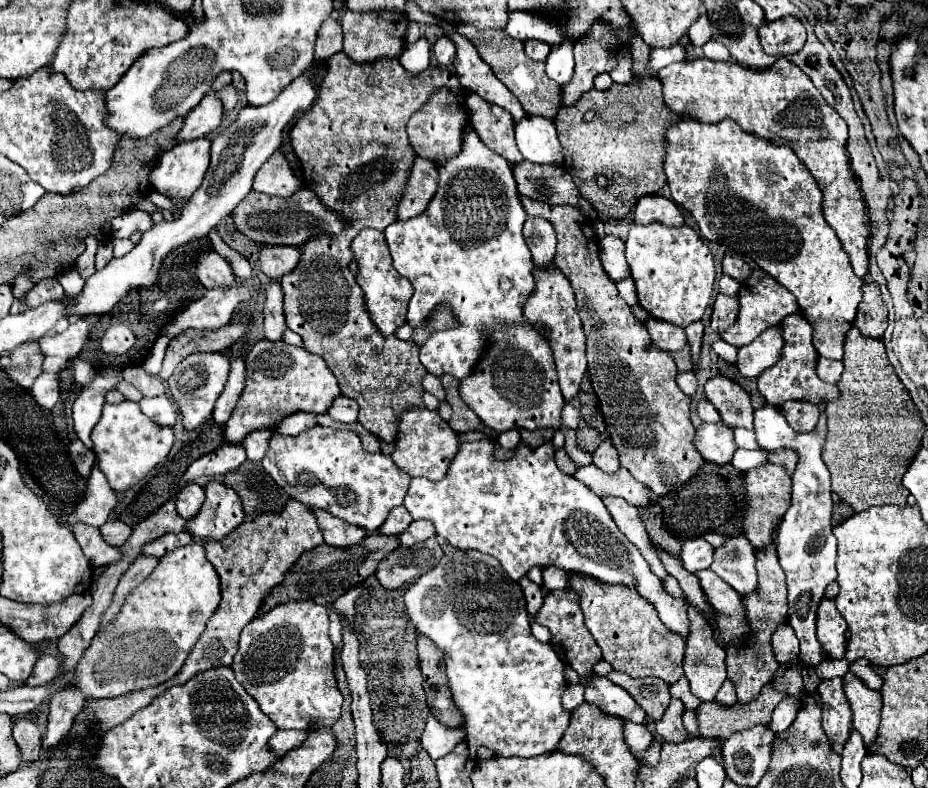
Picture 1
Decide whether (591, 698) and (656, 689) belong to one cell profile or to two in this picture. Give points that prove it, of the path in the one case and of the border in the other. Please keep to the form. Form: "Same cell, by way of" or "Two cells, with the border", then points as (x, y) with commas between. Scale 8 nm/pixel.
Two cells, with the border (605, 677), (605, 679), (610, 680), (610, 682), (628, 692), (636, 701), (636, 704), (644, 710), (647, 717)

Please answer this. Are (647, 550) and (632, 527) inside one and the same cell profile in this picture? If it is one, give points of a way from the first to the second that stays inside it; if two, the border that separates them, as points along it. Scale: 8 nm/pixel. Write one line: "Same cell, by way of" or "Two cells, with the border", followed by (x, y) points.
Same cell, by way of (639, 539)

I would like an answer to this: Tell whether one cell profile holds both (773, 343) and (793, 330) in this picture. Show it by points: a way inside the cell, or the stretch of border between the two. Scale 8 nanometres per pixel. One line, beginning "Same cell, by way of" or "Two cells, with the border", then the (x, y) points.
Two cells, with the border (768, 370), (768, 368), (775, 366), (776, 362), (779, 362), (780, 358), (782, 357), (782, 352), (785, 346), (785, 340), (781, 323)

